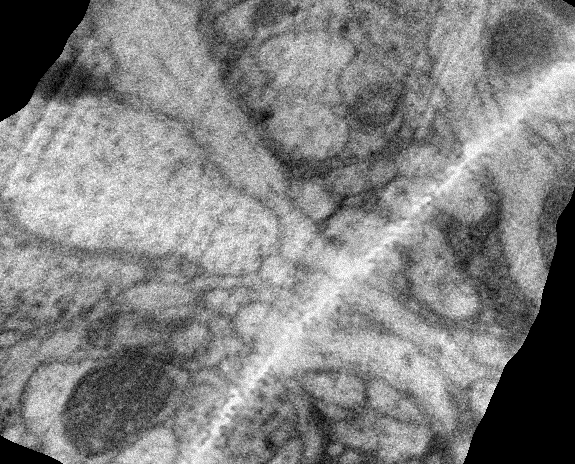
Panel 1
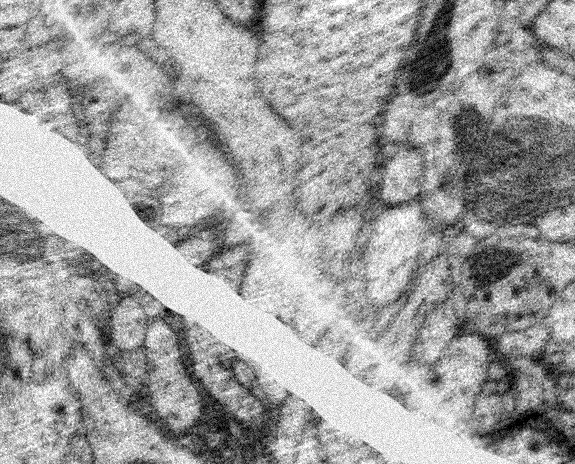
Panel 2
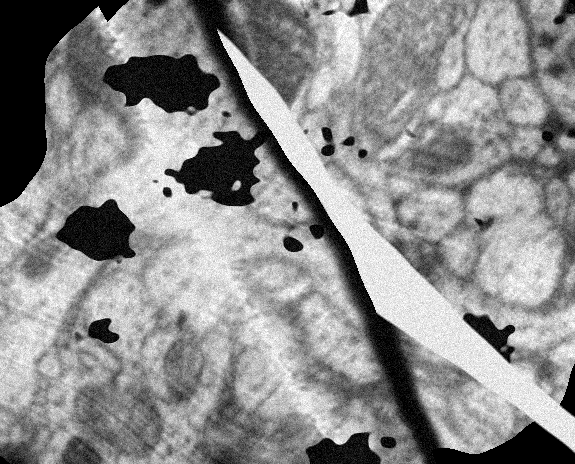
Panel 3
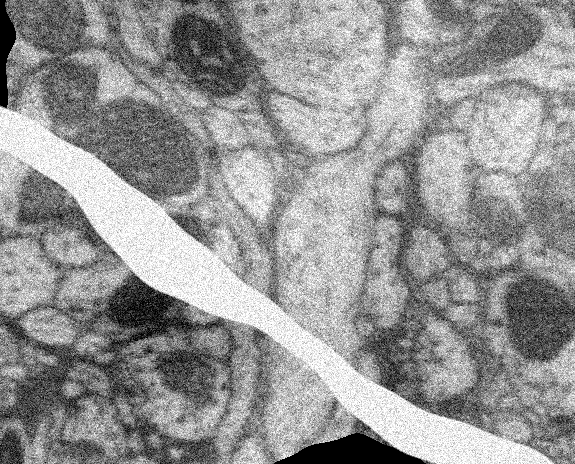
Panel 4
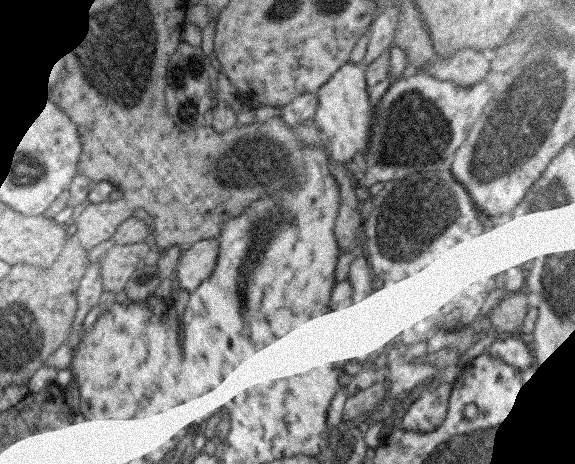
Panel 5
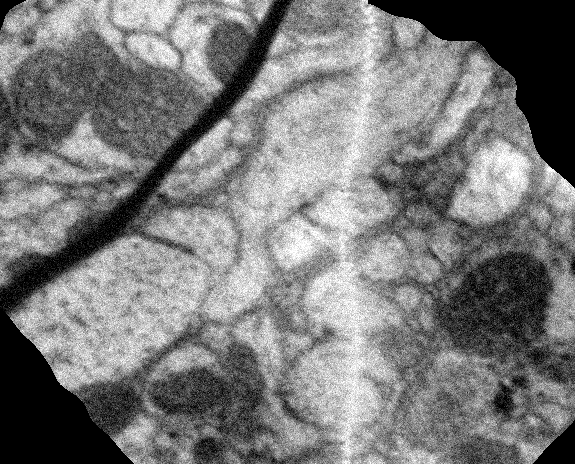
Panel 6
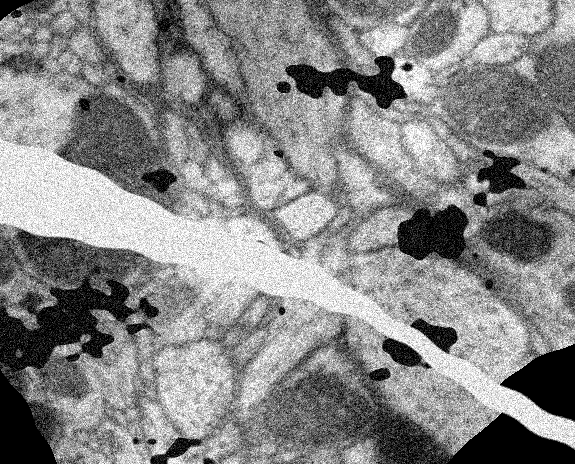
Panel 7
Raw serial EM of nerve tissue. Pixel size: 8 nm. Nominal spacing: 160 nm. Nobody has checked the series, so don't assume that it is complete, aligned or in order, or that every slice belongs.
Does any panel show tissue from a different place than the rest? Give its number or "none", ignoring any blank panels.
5

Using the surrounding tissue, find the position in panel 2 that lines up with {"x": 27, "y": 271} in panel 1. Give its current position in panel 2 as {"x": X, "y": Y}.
{"x": 450, "y": 7}

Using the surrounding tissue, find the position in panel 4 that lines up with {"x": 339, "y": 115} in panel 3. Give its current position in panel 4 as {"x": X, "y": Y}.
{"x": 197, "y": 132}

